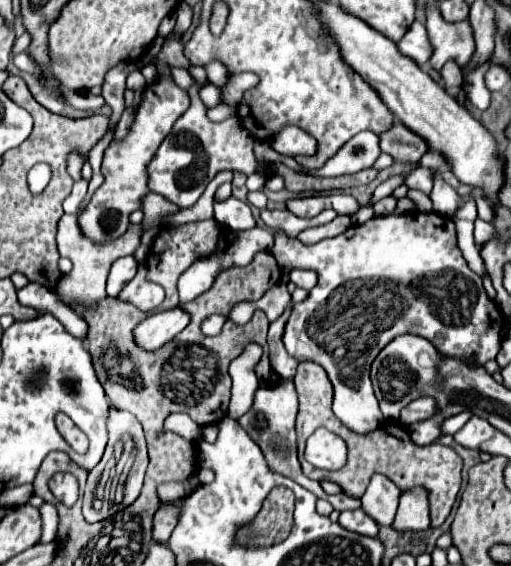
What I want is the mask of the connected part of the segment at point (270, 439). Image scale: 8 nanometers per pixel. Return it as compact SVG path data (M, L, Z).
M286 382L286 384L280 384L280 386L264 386L264 388L260 388L256 392L256 396L254 396L252 408L238 422L250 434L250 438L260 446L260 450L262 450L262 454L264 454L264 458L266 458L272 472L278 472L278 474L298 482L300 486L310 490L316 498L330 501L338 512L360 508L362 502L358 498L352 498L348 494L328 495L322 490L320 482L314 482L314 480L310 480L310 478L306 478L302 474L300 462L298 462L298 452L296 452L296 428L294 428L296 414L298 414L298 394L294 390L294 384Z

